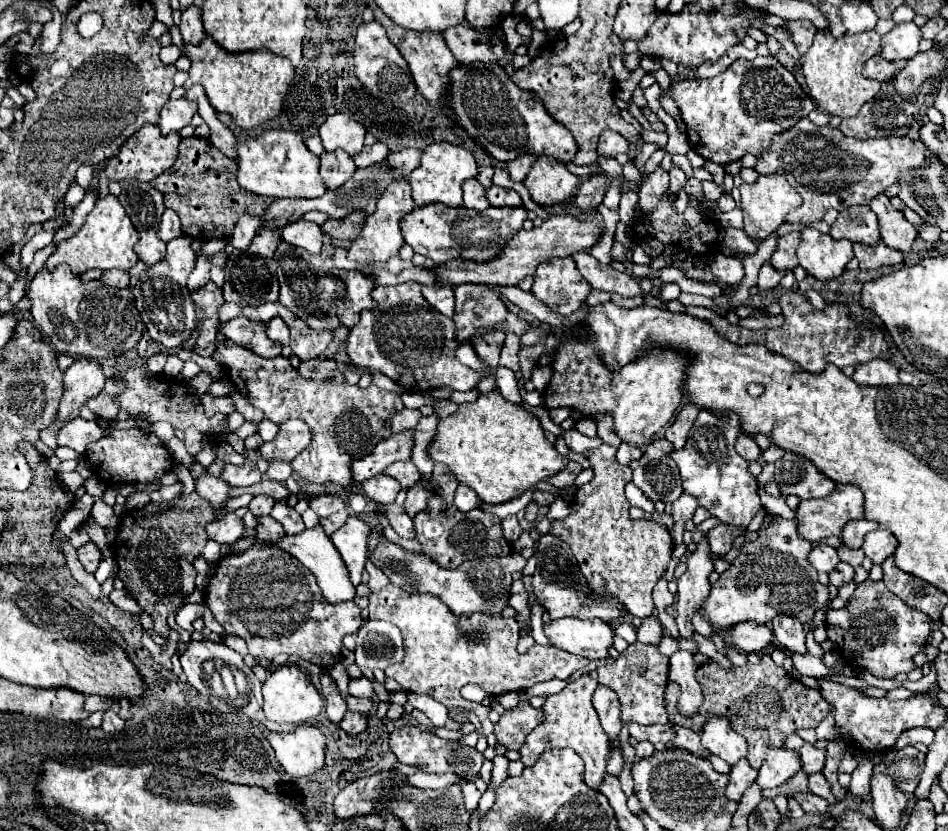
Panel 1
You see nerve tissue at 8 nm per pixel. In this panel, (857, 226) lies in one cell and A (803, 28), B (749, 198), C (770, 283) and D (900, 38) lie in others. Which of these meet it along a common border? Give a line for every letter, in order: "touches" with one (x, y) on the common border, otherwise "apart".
A: apart
B: apart
C: apart
D: apart

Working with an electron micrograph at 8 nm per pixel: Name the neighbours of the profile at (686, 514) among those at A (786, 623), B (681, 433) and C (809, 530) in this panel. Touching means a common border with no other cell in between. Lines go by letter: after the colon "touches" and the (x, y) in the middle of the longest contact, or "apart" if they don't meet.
A: apart
B: apart
C: apart

